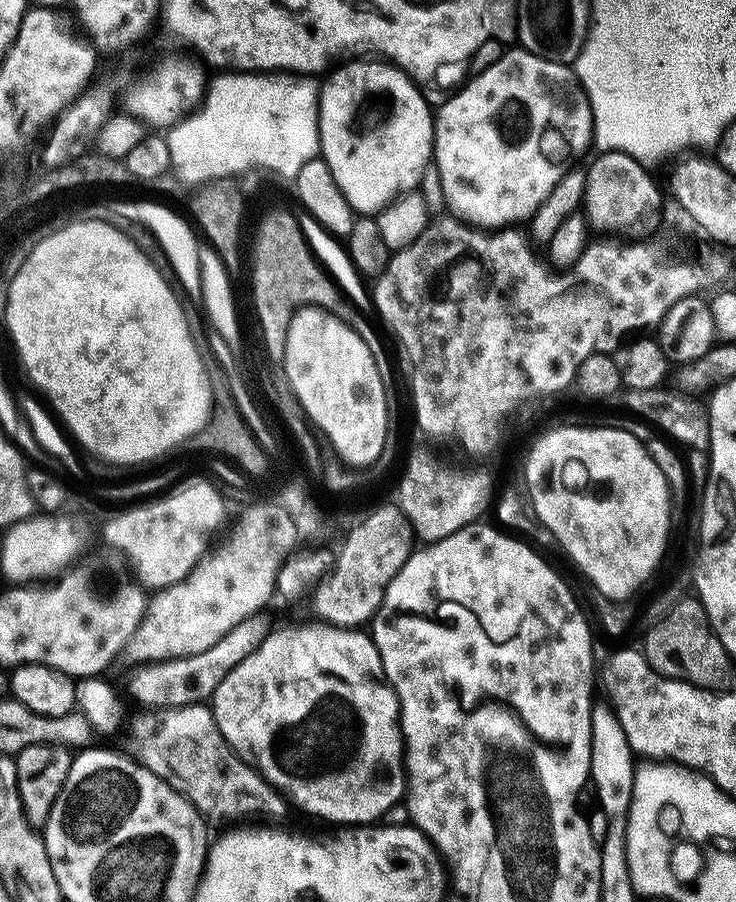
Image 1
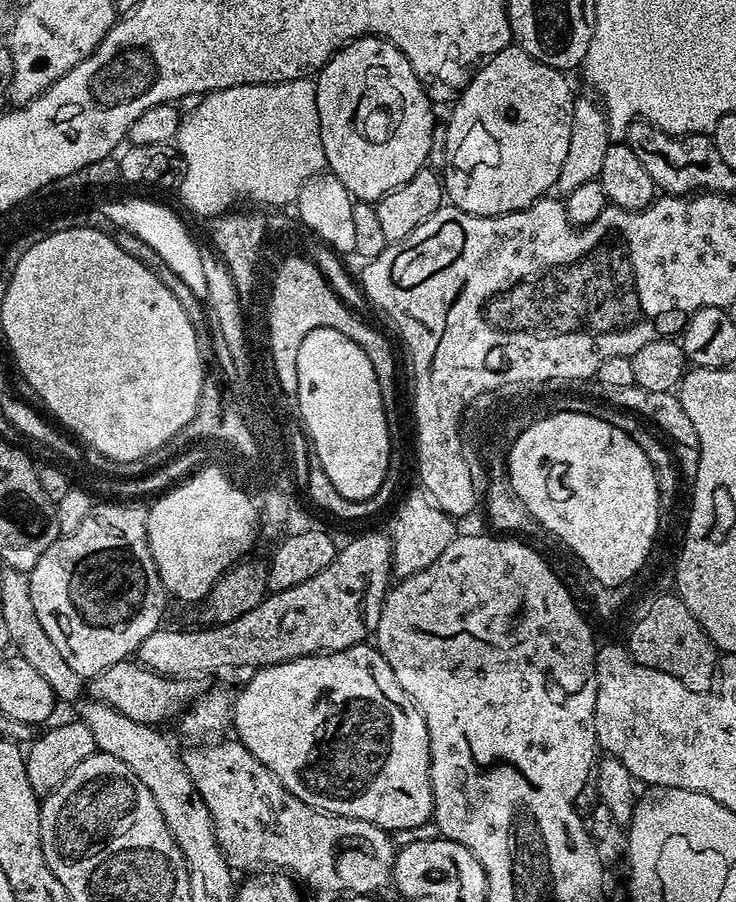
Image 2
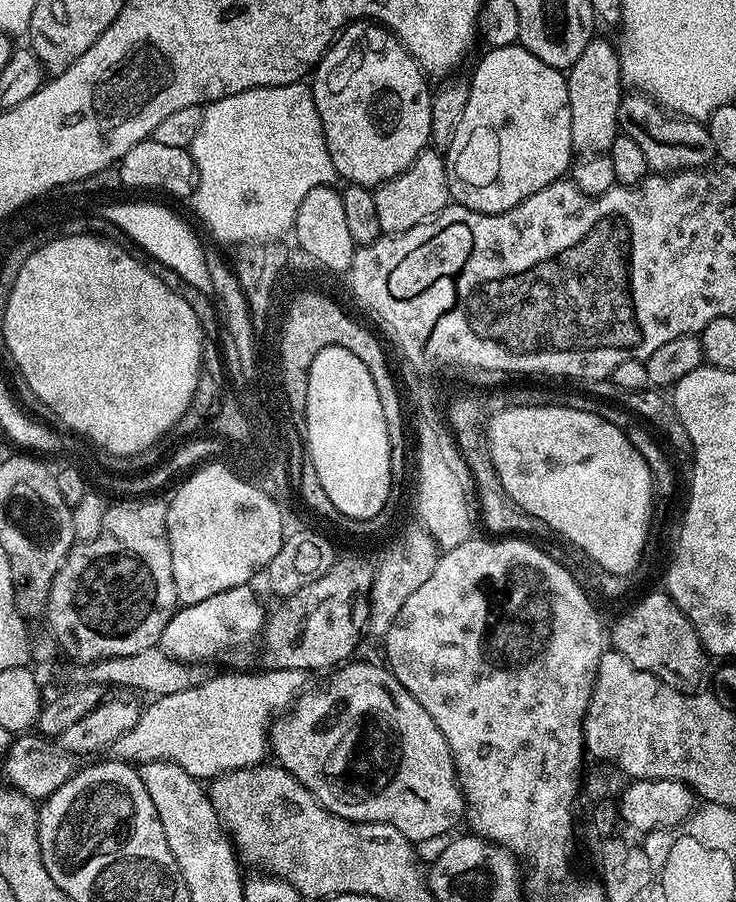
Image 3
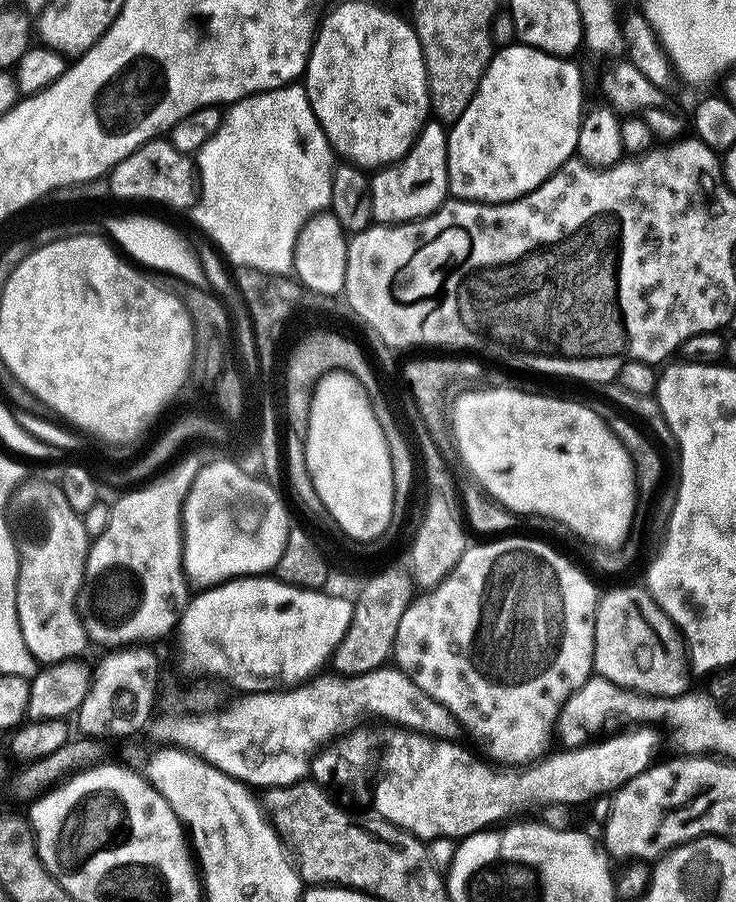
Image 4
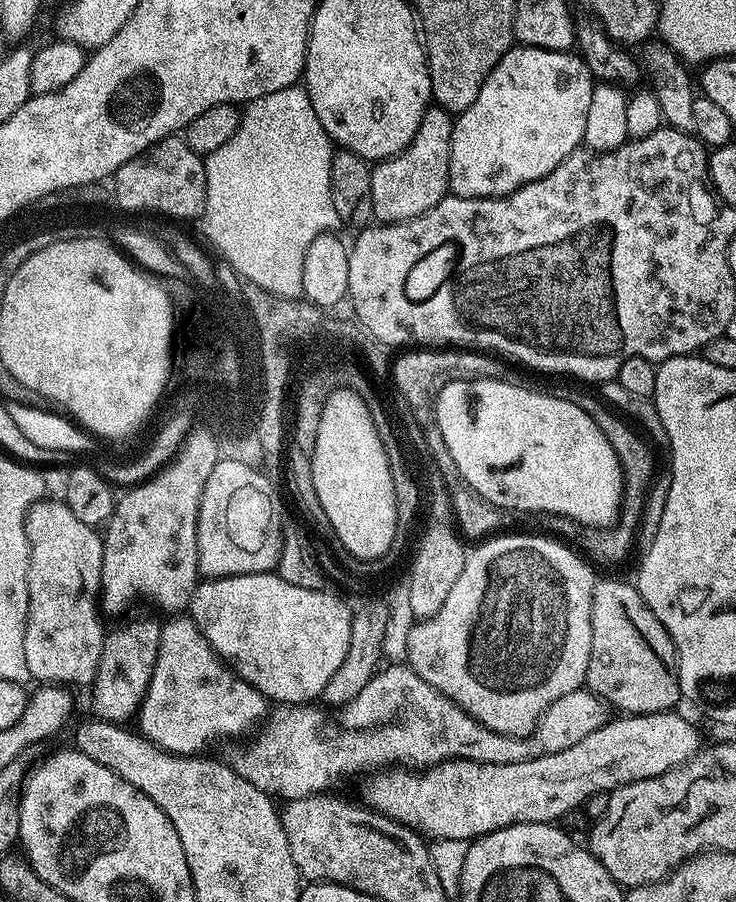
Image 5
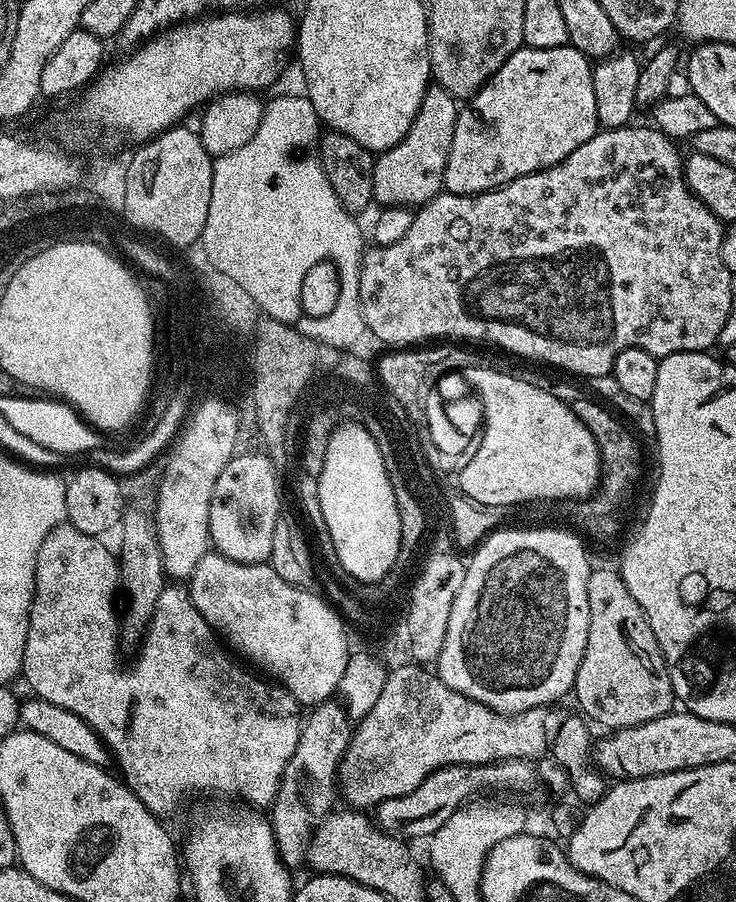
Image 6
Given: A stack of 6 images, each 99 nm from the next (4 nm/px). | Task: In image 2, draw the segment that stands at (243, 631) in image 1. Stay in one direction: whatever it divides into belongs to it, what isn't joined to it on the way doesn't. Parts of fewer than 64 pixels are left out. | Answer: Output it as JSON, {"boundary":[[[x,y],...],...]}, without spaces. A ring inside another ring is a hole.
{"boundary":[[[129,658],[91,677],[87,681],[86,692],[93,701],[108,704],[136,723],[160,726],[171,716],[179,717],[201,695],[200,684],[196,678],[159,676]]]}

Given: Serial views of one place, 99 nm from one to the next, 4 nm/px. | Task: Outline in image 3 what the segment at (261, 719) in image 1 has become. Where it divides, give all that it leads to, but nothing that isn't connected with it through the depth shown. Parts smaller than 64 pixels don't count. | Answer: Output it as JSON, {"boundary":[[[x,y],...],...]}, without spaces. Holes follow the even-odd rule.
{"boundary":[[[345,663],[331,673],[332,688],[320,688],[317,692],[300,692],[290,710],[285,711],[271,725],[270,752],[272,756],[276,755],[275,763],[285,768],[294,779],[299,780],[324,809],[333,812],[335,816],[365,824],[393,824],[407,840],[413,842],[451,833],[451,828],[456,823],[461,823],[464,795],[460,793],[456,763],[452,761],[452,751],[442,730],[438,730],[434,718],[426,714],[424,707],[404,689],[387,667],[352,663]],[[380,732],[392,732],[392,736],[400,736],[400,744],[404,744],[404,764],[400,764],[400,776],[396,776],[396,780],[388,784],[388,792],[384,792],[384,796],[376,796],[376,800],[368,800],[368,804],[344,804],[346,787],[336,788],[335,779],[328,779],[326,774],[320,776],[320,764],[316,764],[316,772],[300,772],[300,768],[304,768],[308,760],[320,760],[320,748],[316,748],[316,740],[380,740]]]}

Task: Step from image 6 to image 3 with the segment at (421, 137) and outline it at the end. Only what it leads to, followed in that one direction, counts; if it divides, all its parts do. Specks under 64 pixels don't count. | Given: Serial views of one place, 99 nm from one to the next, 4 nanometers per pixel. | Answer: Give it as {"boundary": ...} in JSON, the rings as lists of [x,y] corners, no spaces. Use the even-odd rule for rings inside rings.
{"boundary":[[[429,146],[394,178],[375,189],[374,206],[378,210],[378,226],[381,233],[396,236],[400,232],[418,226],[423,220],[437,216],[449,207],[448,166],[445,157],[437,149]]]}

